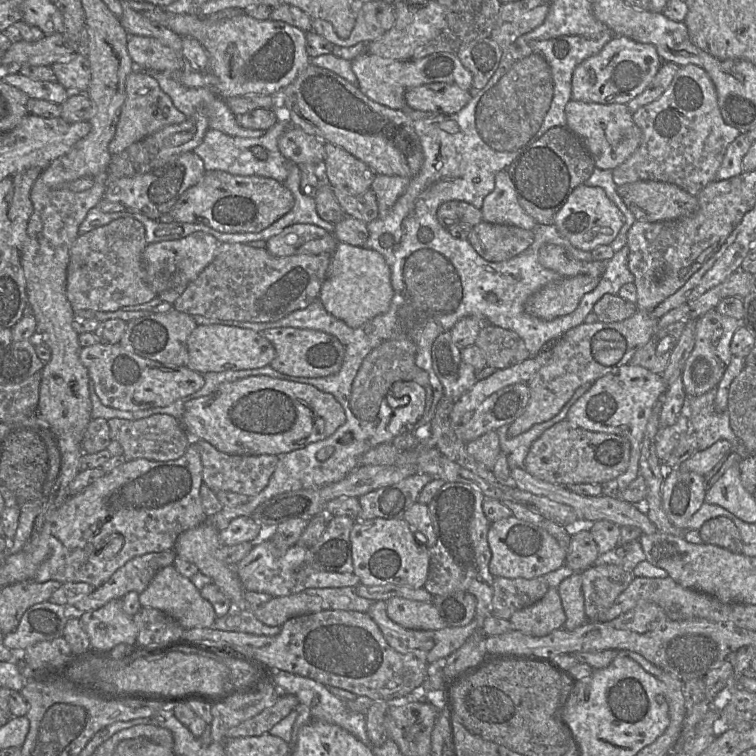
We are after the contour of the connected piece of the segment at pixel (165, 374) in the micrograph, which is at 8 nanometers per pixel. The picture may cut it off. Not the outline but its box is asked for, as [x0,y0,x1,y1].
[79,344,205,411]

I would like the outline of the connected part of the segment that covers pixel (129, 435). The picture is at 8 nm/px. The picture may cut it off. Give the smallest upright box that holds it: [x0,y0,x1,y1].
[107,414,192,461]

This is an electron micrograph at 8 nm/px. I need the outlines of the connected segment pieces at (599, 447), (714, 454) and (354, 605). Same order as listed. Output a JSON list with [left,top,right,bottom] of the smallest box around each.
[[524,419,630,485],[677,440,734,476],[303,587,374,612]]

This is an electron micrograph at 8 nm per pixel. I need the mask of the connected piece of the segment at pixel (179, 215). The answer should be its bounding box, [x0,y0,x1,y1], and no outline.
[168,171,294,233]

